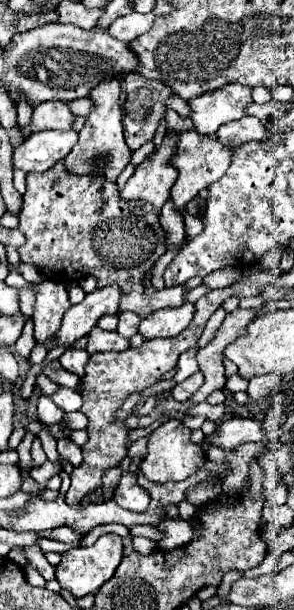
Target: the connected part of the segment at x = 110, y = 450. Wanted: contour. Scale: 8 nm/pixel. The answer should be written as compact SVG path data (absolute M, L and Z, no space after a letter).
M258 271L252 273L248 277L242 277L240 281L236 281L230 287L224 289L214 289L210 293L206 293L204 297L200 297L194 303L194 317L190 321L190 325L176 337L160 337L160 339L150 339L146 341L142 347L138 349L126 349L120 353L94 353L90 355L86 367L84 367L84 377L80 379L80 389L78 393L82 395L82 407L80 413L84 413L88 417L88 441L86 445L82 445L82 463L78 467L74 467L70 479L72 485L66 493L66 501L69 505L79 505L86 499L88 493L96 491L96 487L102 485L102 477L108 469L118 467L120 461L126 457L128 449L126 449L126 439L130 435L130 427L124 421L116 421L116 411L120 409L120 405L132 395L138 393L150 385L154 385L164 373L168 373L170 369L176 367L178 363L178 355L182 351L188 351L196 345L196 341L200 339L204 325L208 321L208 317L228 299L228 297L250 297L260 293L268 283L274 283L274 279L266 273L266 271Z

